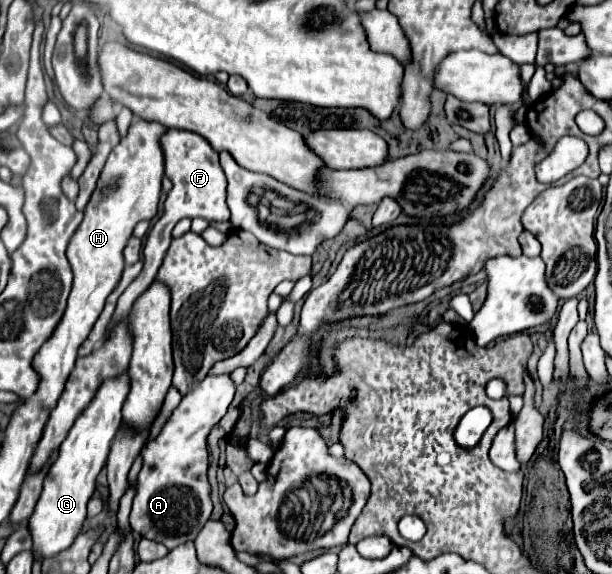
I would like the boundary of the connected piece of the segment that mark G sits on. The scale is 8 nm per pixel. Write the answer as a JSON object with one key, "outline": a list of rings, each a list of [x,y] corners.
{"outline":[[[123,372],[115,378],[103,380],[91,404],[77,416],[71,426],[67,438],[59,446],[59,458],[55,466],[49,470],[43,492],[37,500],[37,506],[29,518],[29,528],[33,536],[33,554],[35,558],[49,558],[51,554],[59,554],[67,550],[75,536],[81,530],[81,524],[87,516],[87,502],[93,496],[95,480],[101,468],[107,462],[107,454],[111,450],[111,442],[123,422],[121,408],[129,394],[129,374]]]}

